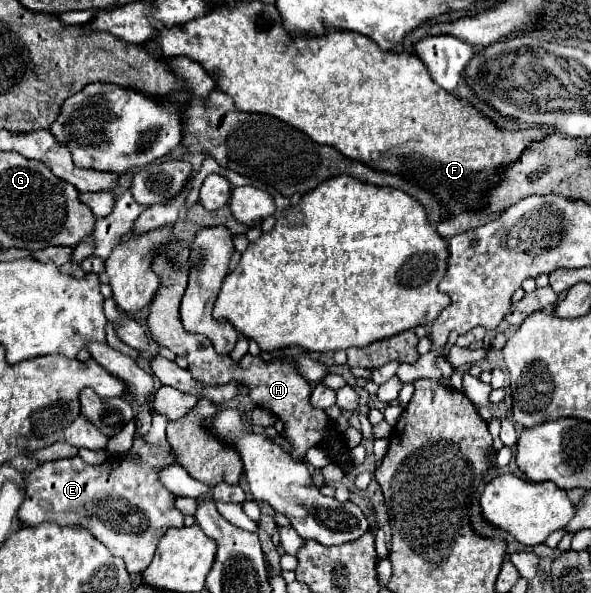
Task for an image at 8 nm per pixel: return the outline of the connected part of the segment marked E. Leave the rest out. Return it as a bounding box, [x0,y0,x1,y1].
[19,415,183,573]

